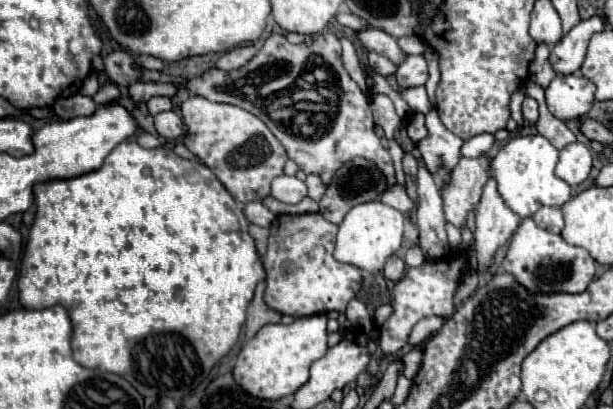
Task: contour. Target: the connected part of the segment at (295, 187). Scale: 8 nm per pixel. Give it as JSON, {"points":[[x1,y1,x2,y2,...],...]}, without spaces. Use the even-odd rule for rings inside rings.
{"points":[[279,175,271,183,271,197,283,203,299,203,303,197,307,197,307,187,297,177]]}

